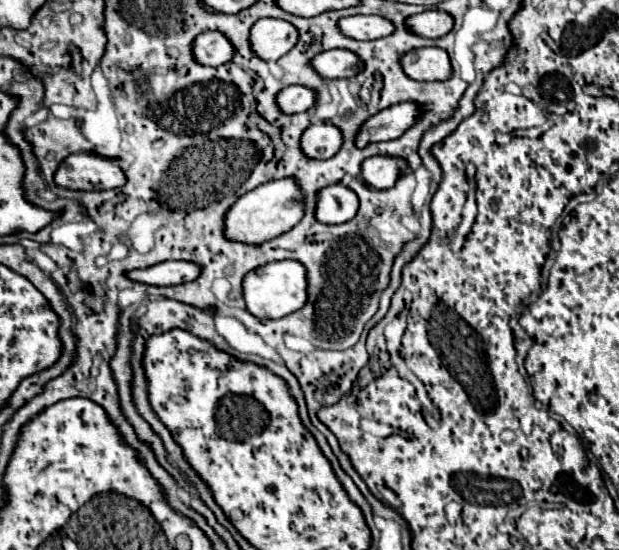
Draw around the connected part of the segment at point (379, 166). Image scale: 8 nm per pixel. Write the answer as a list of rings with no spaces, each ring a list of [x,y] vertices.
[[[369,157],[361,163],[361,179],[371,189],[393,187],[403,171],[407,171],[407,163],[399,157]]]

